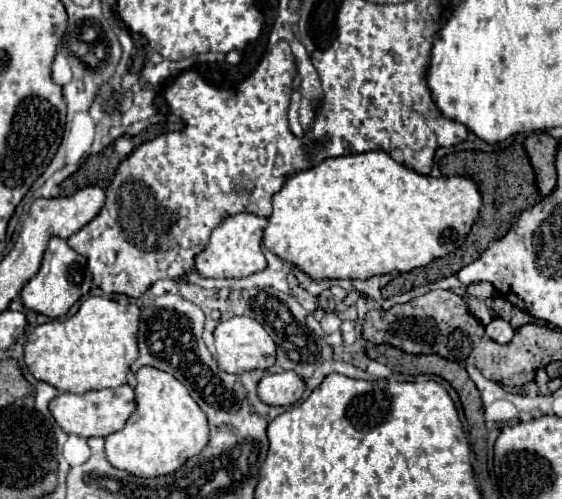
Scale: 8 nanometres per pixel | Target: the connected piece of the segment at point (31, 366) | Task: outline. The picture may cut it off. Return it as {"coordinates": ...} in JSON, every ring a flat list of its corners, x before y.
{"coordinates":[[88,297,76,315,38,325,26,339,24,363,36,381,54,385,60,393,88,393,126,383,130,365,138,357,136,333,140,309,136,305,118,305,112,299]]}

